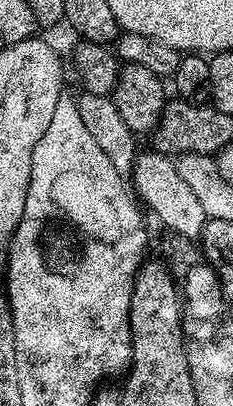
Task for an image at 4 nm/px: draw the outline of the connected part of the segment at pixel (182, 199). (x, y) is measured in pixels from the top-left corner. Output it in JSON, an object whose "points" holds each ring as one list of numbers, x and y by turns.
{"points":[[157,152,149,153,139,153,134,161,132,181,137,197,144,206,146,204,147,211,150,209,158,217,160,225,172,230,170,232,173,235,184,239,201,239,208,219,200,200,196,200,196,192,192,192,192,188,188,188,188,183,180,177,173,157]]}

